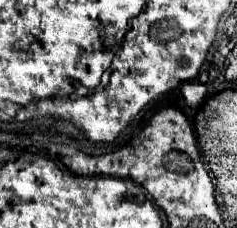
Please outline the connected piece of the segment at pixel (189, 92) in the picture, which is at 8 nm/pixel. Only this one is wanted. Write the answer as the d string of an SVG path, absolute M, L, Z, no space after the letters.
M183 84L181 94L189 108L197 108L203 104L203 100L207 96L207 88L203 84Z

